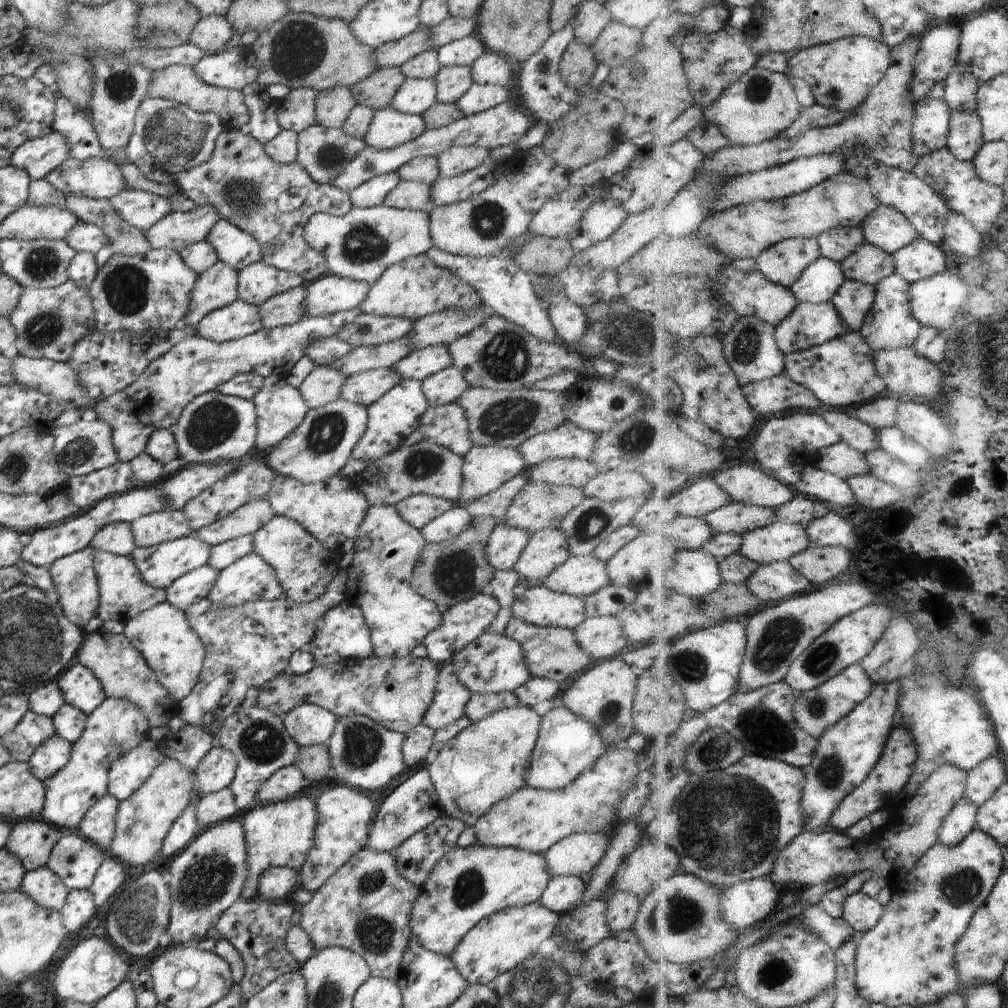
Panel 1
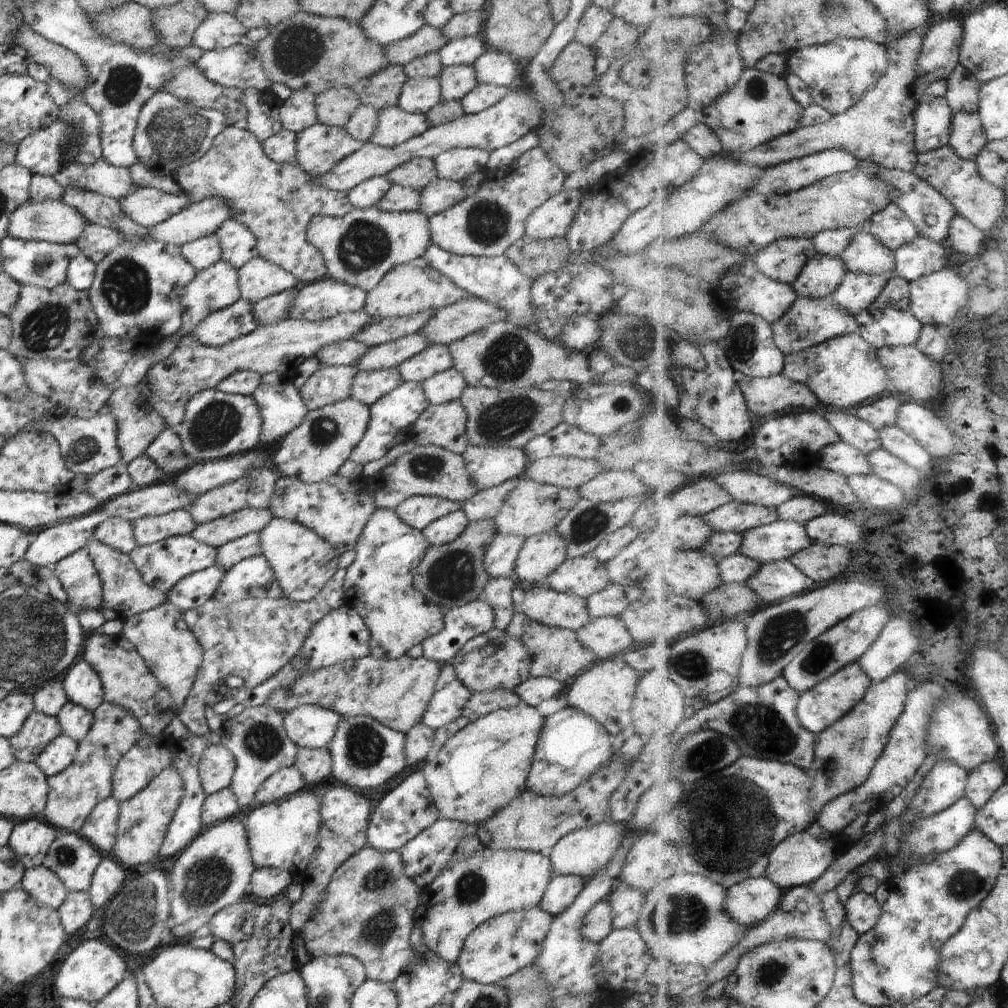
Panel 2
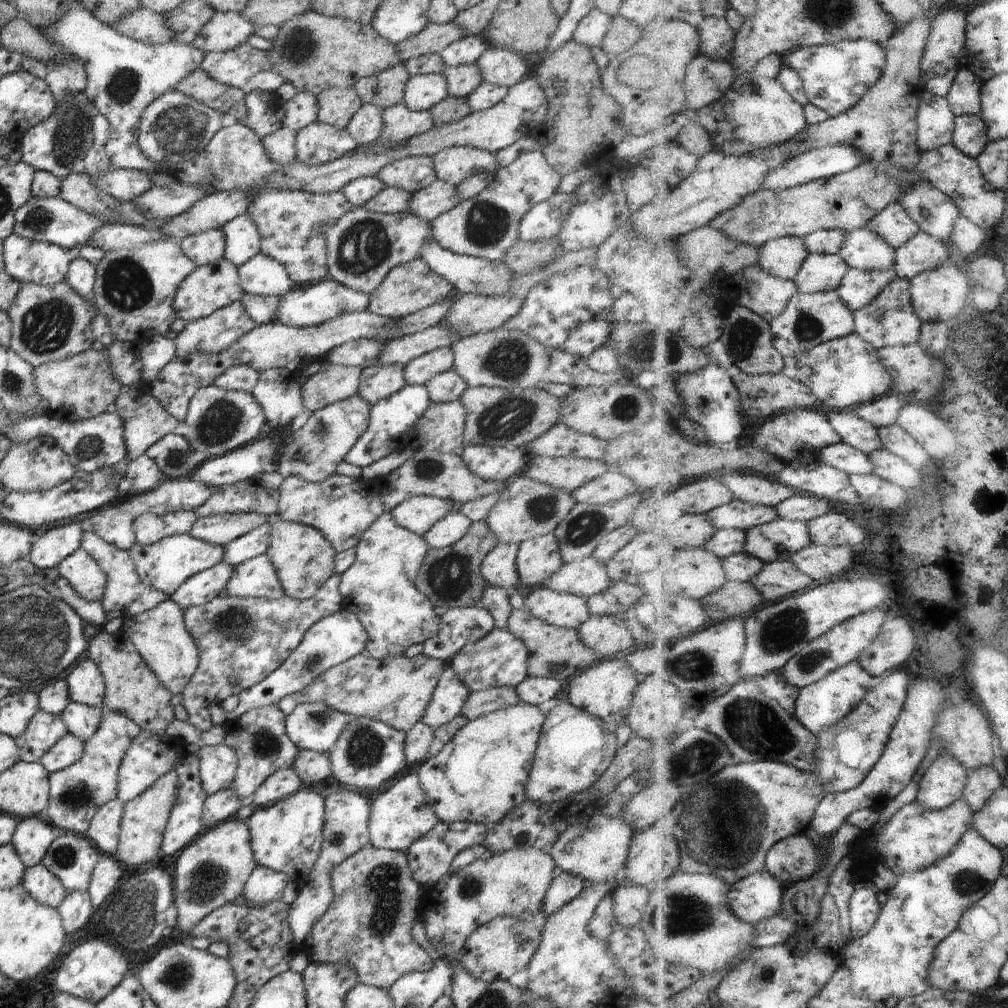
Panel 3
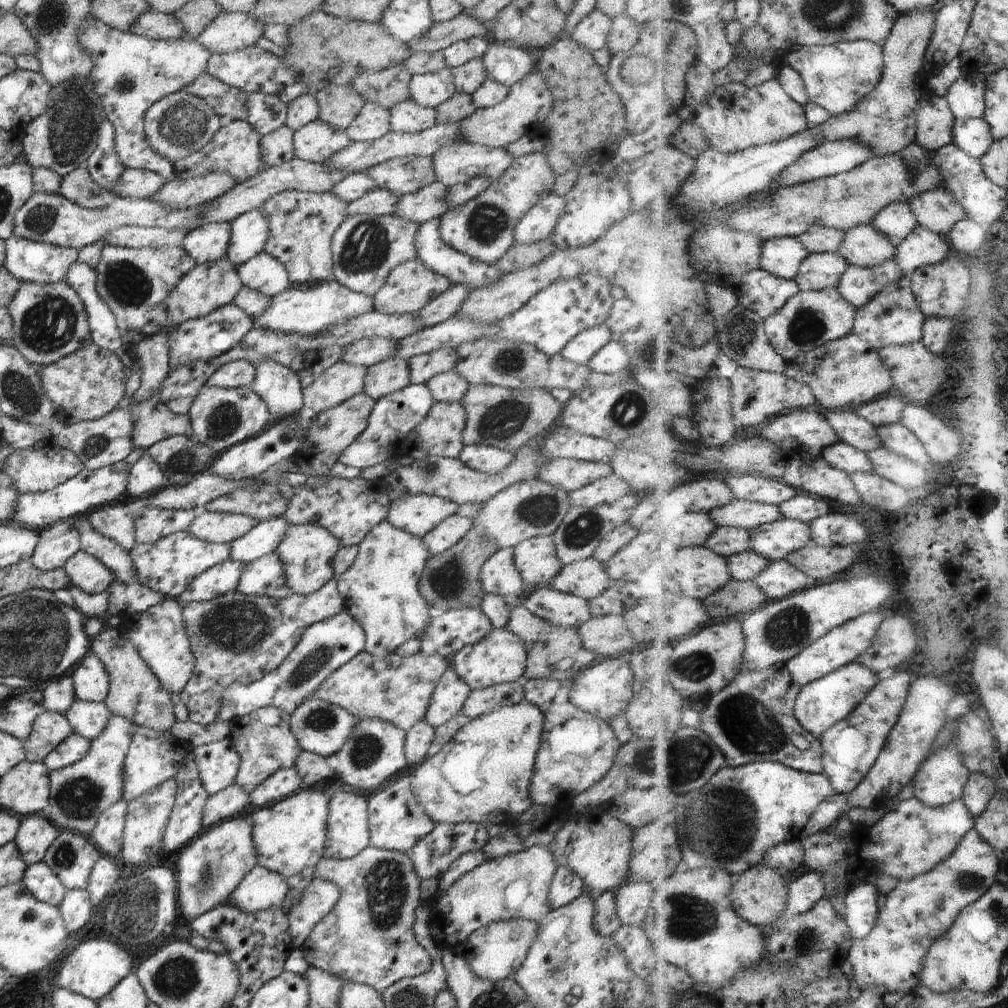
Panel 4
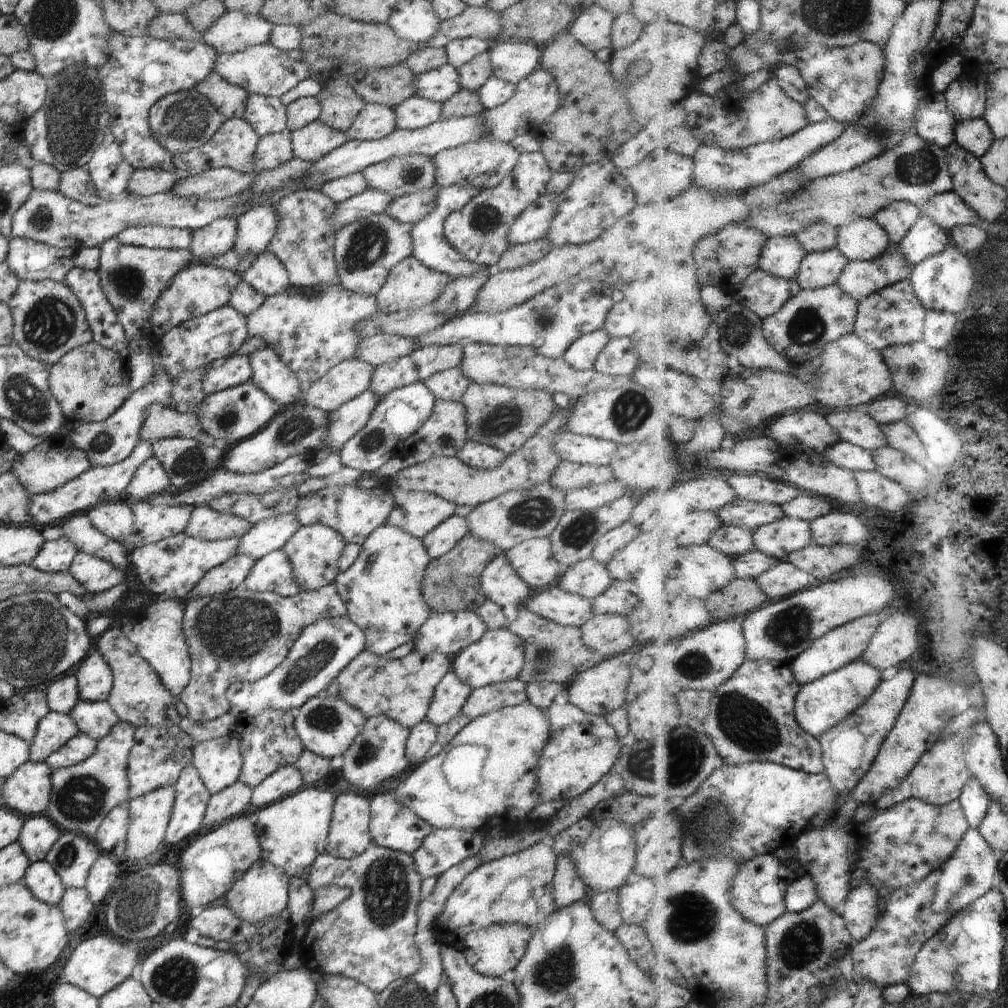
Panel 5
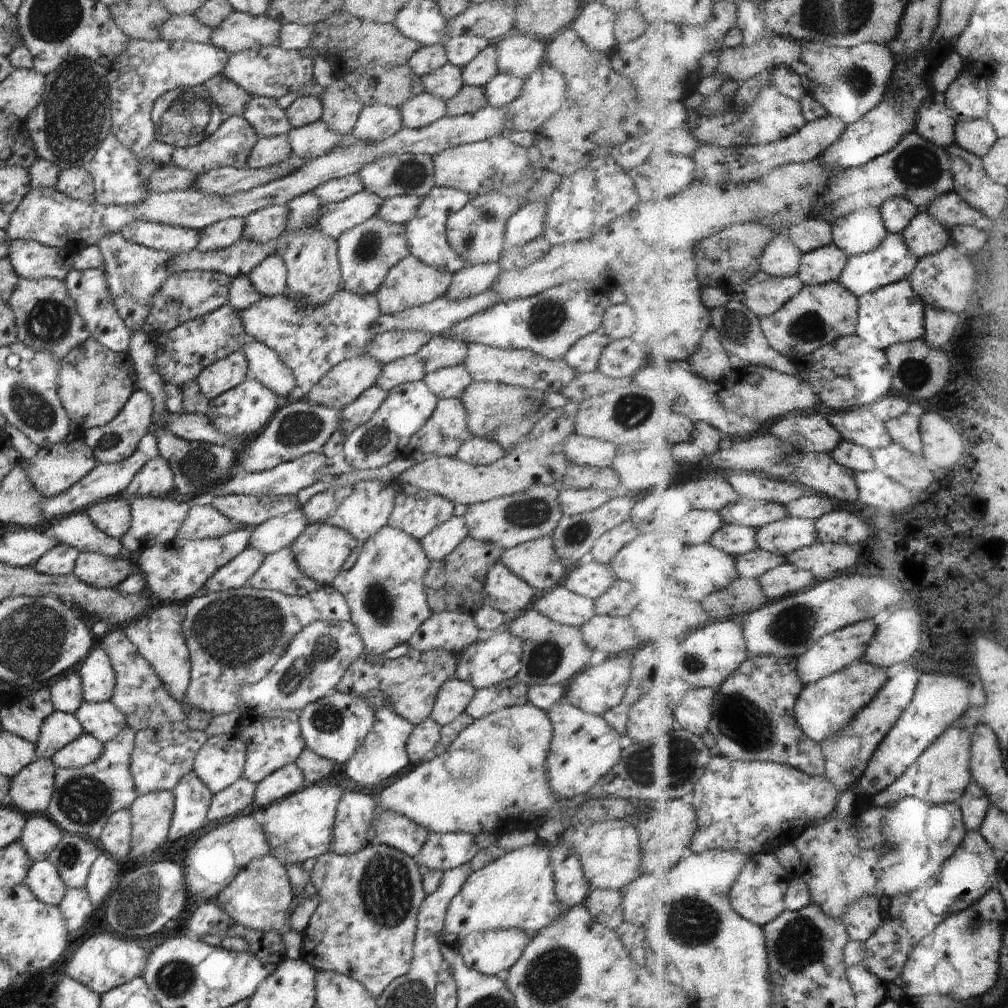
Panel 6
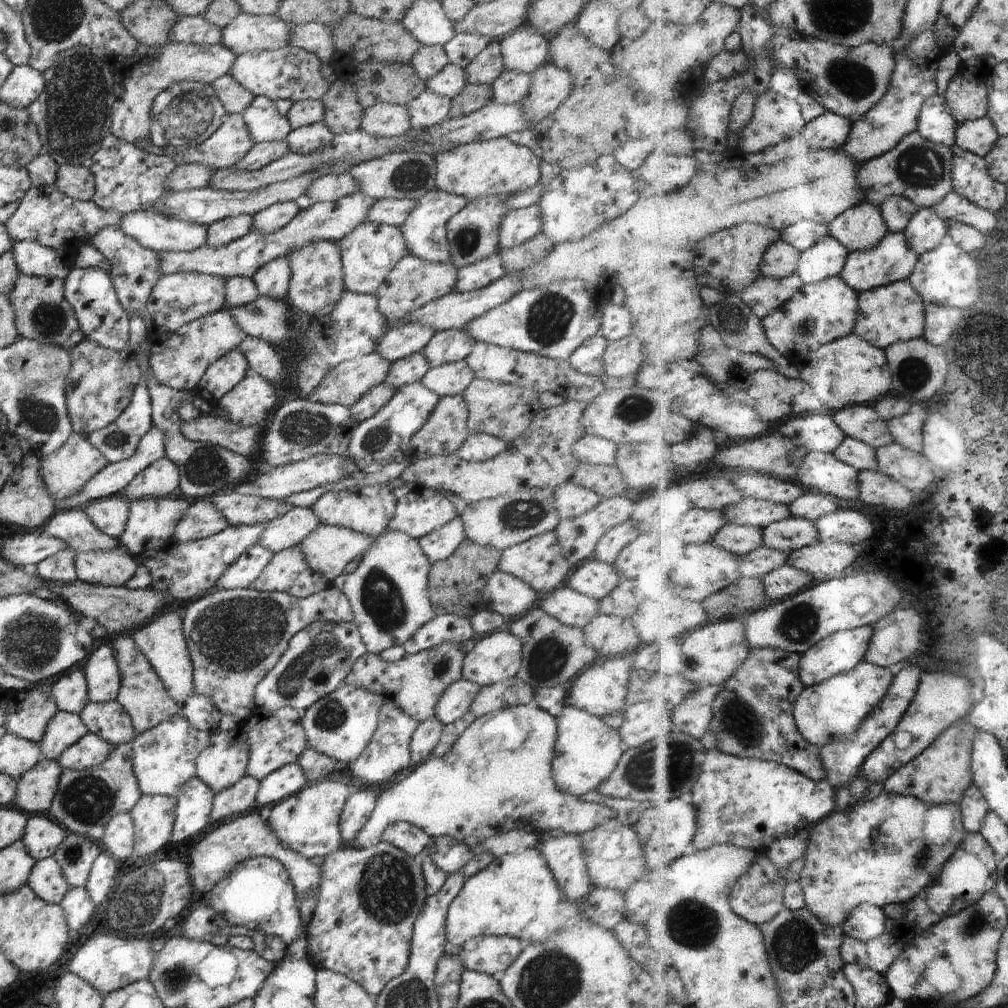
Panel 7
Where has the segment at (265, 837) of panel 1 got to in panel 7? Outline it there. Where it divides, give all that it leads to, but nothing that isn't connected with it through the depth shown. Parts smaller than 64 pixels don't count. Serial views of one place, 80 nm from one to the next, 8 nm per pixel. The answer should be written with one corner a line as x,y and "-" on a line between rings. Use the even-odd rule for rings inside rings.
322,779
306,785
297,795
289,796
264,811
264,816
278,840
307,859
336,852
344,840
339,833
339,818
347,798
355,790
342,782

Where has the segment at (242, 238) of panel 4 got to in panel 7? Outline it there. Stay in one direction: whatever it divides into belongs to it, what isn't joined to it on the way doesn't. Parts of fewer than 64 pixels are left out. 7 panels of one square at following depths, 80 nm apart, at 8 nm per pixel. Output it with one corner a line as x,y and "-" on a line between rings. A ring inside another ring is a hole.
296,201
276,203
253,214
251,232
270,234
284,228
302,209

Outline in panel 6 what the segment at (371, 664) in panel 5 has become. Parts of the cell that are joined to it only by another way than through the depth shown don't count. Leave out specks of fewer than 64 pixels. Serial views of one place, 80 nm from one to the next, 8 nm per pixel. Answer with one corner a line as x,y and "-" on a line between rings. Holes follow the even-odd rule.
410,649
408,654
392,660
384,658
384,655
364,652
346,669
334,692
355,694
374,709
391,708
398,716
416,726
431,715
442,684
455,678
457,662
458,655
442,649
428,652

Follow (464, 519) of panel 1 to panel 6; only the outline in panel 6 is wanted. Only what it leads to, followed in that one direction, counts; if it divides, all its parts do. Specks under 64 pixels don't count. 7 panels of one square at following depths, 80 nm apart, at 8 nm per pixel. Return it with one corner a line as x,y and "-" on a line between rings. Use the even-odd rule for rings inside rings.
453,516
423,536
419,543
430,561
448,556
469,535
463,517

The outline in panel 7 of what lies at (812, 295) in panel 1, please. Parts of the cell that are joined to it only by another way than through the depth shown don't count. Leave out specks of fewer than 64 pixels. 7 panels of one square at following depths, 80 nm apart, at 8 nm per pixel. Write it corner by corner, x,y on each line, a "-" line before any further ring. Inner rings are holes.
830,235
810,250
801,253
798,273
806,285
842,277
850,253
841,240

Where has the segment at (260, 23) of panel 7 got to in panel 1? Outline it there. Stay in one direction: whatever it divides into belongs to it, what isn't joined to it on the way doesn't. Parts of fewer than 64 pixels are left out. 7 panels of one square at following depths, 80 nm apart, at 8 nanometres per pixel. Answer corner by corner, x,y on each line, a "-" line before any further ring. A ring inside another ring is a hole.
206,15
192,29
189,42
207,53
216,53
225,47
234,33
235,30
224,15

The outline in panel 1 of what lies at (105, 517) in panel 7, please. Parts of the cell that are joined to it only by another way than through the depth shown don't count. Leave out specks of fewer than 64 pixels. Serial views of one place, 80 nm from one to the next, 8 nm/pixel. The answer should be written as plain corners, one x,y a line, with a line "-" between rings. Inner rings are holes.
117,522
101,528
89,544
96,551
130,557
136,550
131,523

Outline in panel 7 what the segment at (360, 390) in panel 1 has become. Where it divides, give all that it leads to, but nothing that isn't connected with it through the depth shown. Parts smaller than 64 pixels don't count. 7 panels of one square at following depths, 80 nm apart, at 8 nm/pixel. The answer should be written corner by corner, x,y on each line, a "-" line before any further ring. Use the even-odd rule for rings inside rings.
414,353
406,358
397,360
390,365
386,373
384,384
397,389
405,384
412,384
422,380
430,370
428,361
420,353

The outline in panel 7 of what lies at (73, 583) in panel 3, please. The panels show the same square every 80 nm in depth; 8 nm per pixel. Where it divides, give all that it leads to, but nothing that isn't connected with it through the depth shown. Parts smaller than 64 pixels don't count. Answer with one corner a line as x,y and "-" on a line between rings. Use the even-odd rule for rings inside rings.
124,547
111,551
76,552
77,578
91,585
119,587
136,574
140,563

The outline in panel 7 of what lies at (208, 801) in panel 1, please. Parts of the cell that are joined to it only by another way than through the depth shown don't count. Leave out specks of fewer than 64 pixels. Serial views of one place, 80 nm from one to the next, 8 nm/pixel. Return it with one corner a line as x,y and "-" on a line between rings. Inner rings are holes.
244,775
234,786
215,793
213,798
211,820
221,822
252,808
256,804
259,780

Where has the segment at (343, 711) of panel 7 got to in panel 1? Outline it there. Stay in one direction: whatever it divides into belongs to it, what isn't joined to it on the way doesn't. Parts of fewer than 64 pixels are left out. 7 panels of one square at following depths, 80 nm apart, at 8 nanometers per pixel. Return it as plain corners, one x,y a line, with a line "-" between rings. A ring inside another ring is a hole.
301,704
281,716
288,734
300,747
324,745
333,733
337,716
315,704

